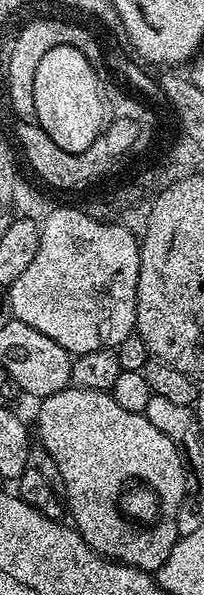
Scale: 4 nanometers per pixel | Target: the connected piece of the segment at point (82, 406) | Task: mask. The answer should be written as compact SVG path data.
M66 387L60 389L55 395L44 398L40 405L41 410L37 413L37 429L35 425L35 433L36 436L37 433L41 436L38 437L39 443L51 455L51 459L55 459L55 467L59 467L59 472L63 475L63 482L66 488L64 500L67 502L67 513L73 516L74 522L72 521L72 524L77 532L81 534L81 538L95 552L108 560L119 561L123 565L141 569L150 575L156 574L157 569L163 567L163 563L167 563L167 555L171 555L171 547L175 547L177 542L179 536L177 532L177 516L179 515L179 507L183 503L187 492L187 465L181 456L181 452L175 447L175 443L171 443L171 439L167 439L167 435L163 435L163 431L158 431L145 418L144 413L127 411L124 407L119 407L119 403L115 403L112 392L100 393L90 389Z

